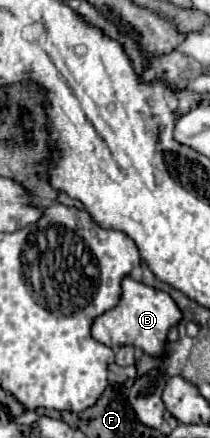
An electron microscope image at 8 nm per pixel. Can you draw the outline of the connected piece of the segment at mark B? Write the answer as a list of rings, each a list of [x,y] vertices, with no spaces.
[[[130,276],[124,278],[122,288],[124,288],[124,296],[122,296],[120,304],[116,308],[112,308],[112,312],[104,312],[104,316],[98,316],[94,320],[92,336],[100,344],[114,348],[114,350],[120,346],[132,346],[152,358],[166,358],[168,334],[174,326],[178,326],[182,322],[182,310],[178,308],[178,304],[174,302],[174,298],[168,292],[150,288],[142,282],[132,280]]]

